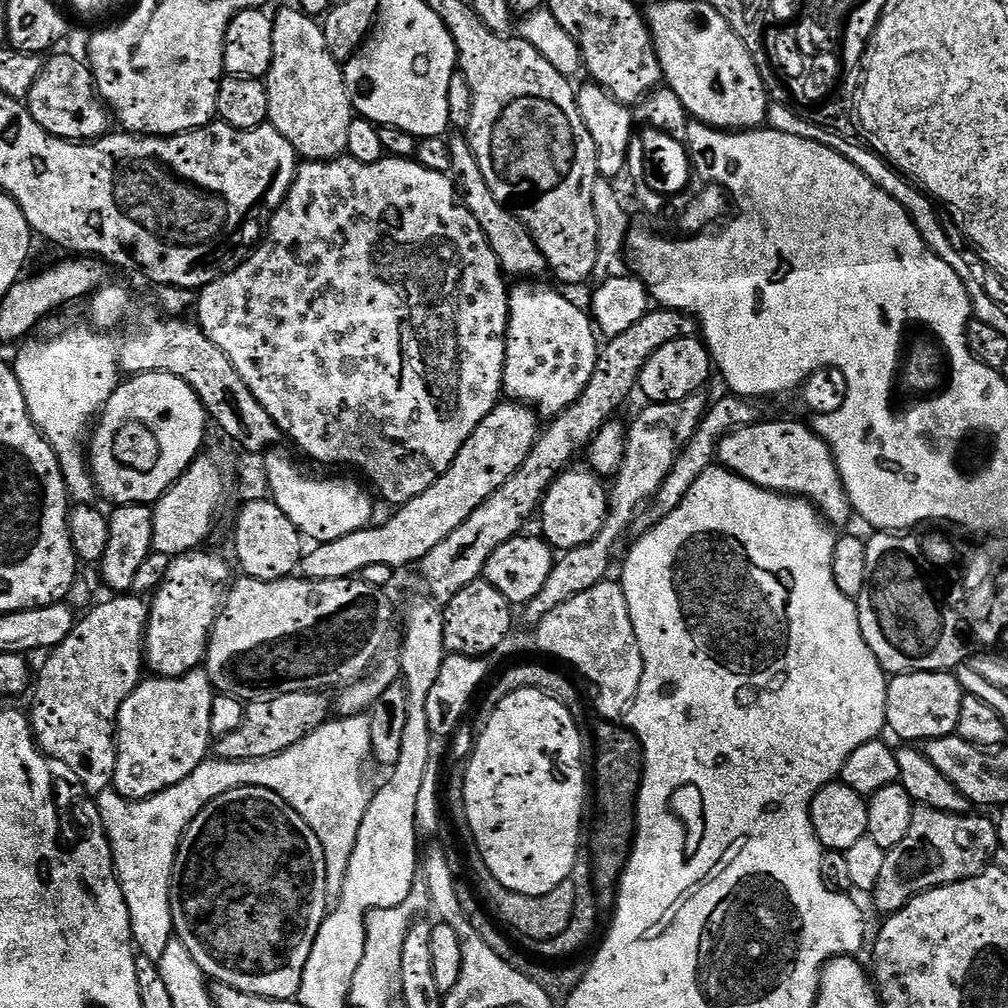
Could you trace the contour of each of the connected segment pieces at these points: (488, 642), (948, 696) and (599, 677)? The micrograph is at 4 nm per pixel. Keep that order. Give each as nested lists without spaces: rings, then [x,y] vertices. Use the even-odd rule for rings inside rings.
[[[481,578],[475,580],[470,586],[458,590],[449,604],[443,605],[444,625],[442,626],[442,638],[444,639],[445,653],[453,656],[479,656],[481,658],[491,657],[491,652],[496,652],[508,640],[512,632],[513,605],[496,589],[490,586],[488,581]]]
[[[955,671],[901,672],[889,679],[884,722],[900,742],[923,742],[956,732],[966,695],[961,677],[956,675]]]
[[[605,582],[570,598],[558,610],[550,610],[535,625],[534,632],[537,646],[546,655],[565,660],[600,691],[596,700],[599,719],[619,721],[632,707],[642,682],[644,659],[634,634],[634,622],[630,622],[626,594],[619,583]]]

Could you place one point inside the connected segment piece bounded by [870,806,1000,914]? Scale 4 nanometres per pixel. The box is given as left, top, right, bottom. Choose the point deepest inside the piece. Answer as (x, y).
(942, 848)

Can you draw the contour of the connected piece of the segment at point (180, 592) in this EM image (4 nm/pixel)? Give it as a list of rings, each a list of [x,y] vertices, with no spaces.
[[[184,552],[169,559],[164,583],[150,604],[148,630],[144,633],[144,659],[157,676],[185,676],[205,663],[212,628],[222,615],[234,575],[228,564],[212,552]]]

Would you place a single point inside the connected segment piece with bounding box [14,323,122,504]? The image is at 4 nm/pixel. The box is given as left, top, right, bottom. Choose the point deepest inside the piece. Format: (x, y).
(66, 380)

